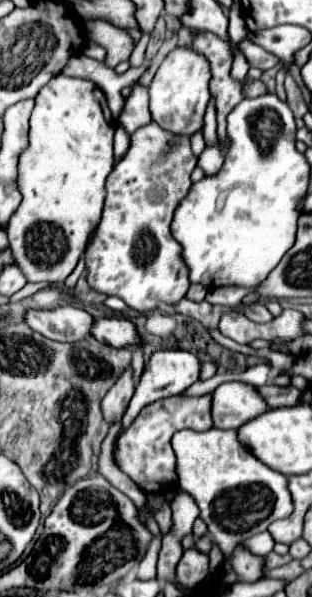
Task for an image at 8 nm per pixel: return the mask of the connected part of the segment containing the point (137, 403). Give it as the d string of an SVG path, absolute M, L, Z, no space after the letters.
M159 350L159 352L153 352L143 374L141 374L141 380L135 388L135 394L123 414L123 428L127 428L135 416L141 412L143 406L155 402L155 400L163 400L163 398L169 398L169 396L177 396L181 394L183 390L187 390L193 382L197 382L199 378L199 360L197 356L193 356L191 352L185 352L185 350Z

